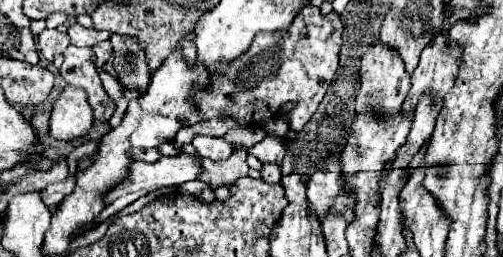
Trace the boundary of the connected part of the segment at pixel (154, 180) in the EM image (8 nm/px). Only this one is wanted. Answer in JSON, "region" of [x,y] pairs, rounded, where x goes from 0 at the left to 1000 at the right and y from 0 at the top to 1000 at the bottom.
{"region":[[[358,595],[358,603],[350,603],[350,611],[318,611],[310,634],[282,634],[282,626],[266,626],[266,634],[258,642],[258,689],[254,689],[250,704],[243,704],[239,720],[231,720],[223,743],[215,743],[215,751],[211,751],[211,767],[207,767],[207,821],[203,821],[203,837],[199,837],[199,844],[191,844],[191,868],[187,868],[187,875],[179,875],[175,891],[167,891],[167,883],[163,883],[163,891],[159,891],[159,914],[163,914],[163,907],[171,907],[171,899],[179,899],[179,891],[187,891],[187,883],[191,883],[191,875],[199,875],[199,868],[207,868],[219,837],[235,829],[235,821],[239,821],[239,813],[247,813],[250,798],[258,798],[258,790],[266,790],[270,774],[286,767],[290,751],[314,743],[314,735],[322,735],[322,728],[362,720],[362,712],[370,712],[370,704],[390,696],[390,689],[394,689],[394,673],[398,673],[394,603],[390,603],[390,611],[378,611],[378,603],[370,603],[370,595]]]}

